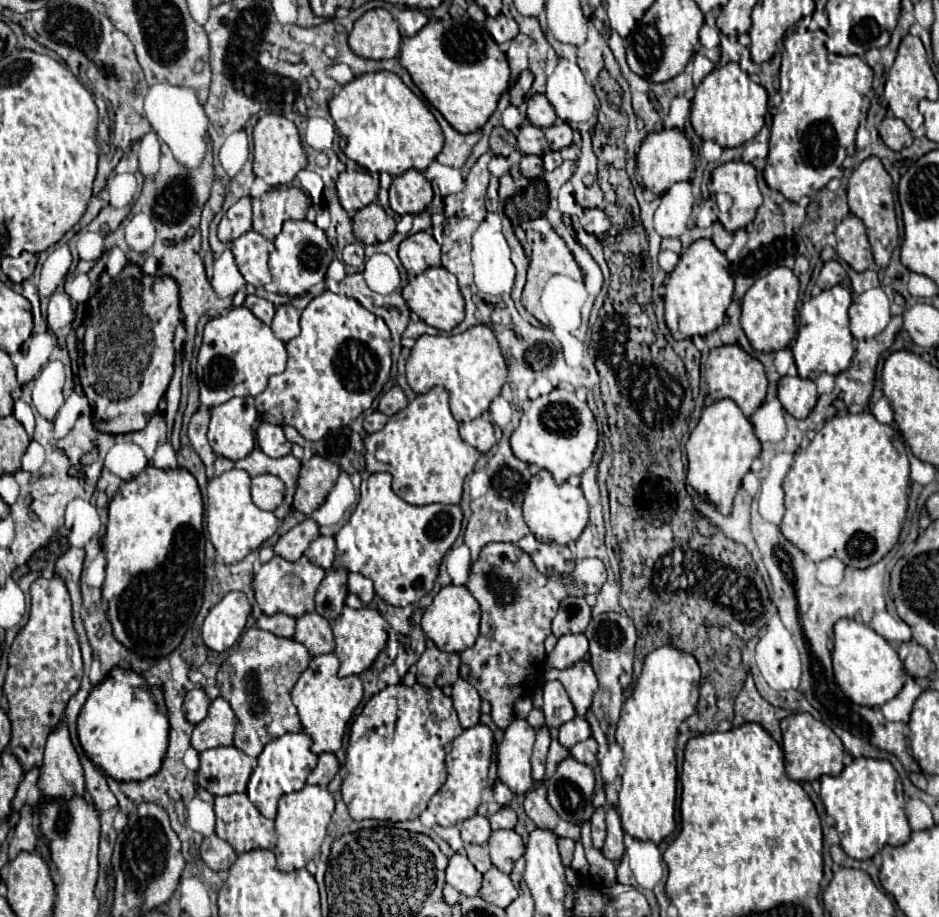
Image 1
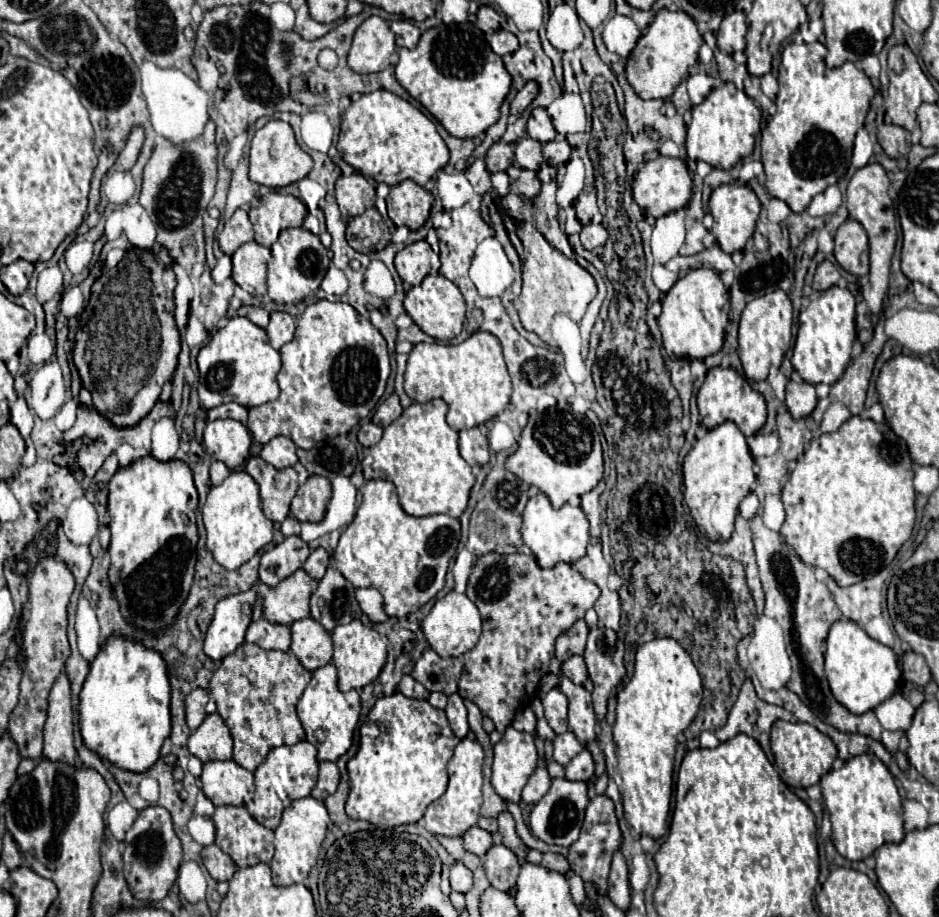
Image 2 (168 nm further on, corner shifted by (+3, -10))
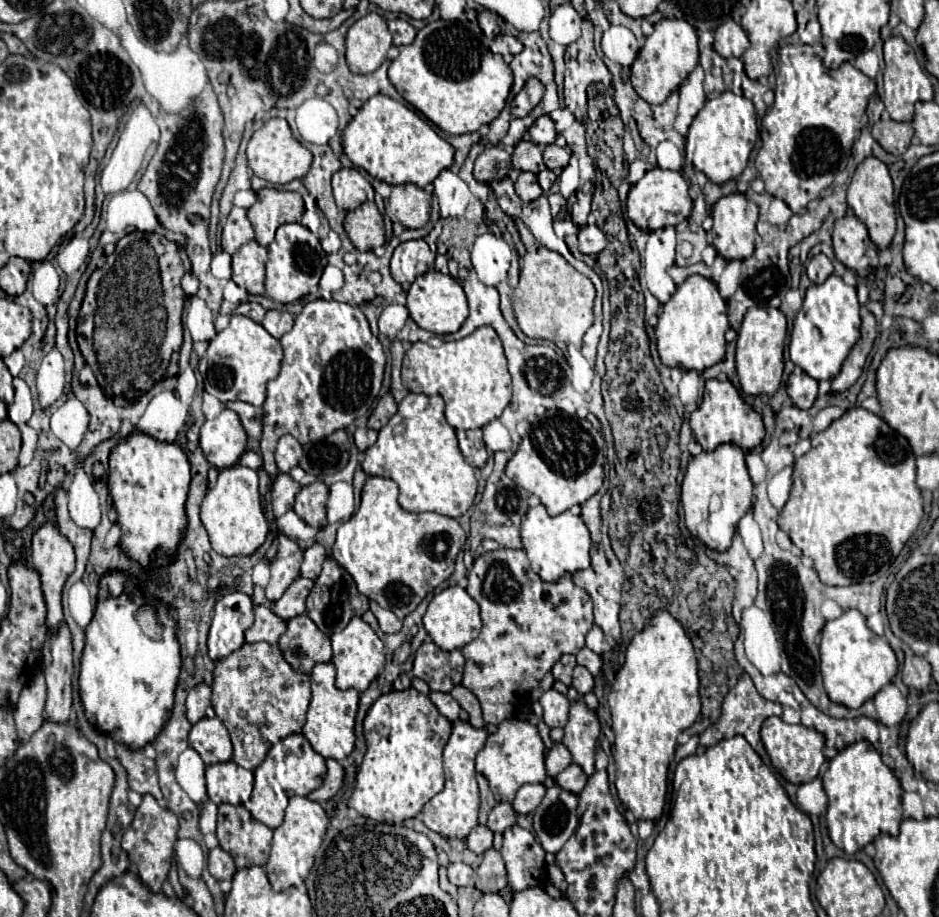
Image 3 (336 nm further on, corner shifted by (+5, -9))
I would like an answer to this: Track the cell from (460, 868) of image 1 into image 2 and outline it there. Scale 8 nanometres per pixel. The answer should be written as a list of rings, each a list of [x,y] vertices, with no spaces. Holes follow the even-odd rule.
[[[456,862],[452,868],[450,868],[450,886],[454,892],[470,892],[474,882],[472,882],[472,872],[462,864],[462,862]]]

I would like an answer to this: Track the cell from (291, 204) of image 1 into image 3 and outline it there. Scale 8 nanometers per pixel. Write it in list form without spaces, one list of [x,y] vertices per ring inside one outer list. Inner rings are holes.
[[[264,187],[258,191],[256,203],[247,211],[256,231],[256,241],[268,245],[274,241],[274,233],[284,223],[300,221],[304,213],[304,201],[296,191],[280,191]]]

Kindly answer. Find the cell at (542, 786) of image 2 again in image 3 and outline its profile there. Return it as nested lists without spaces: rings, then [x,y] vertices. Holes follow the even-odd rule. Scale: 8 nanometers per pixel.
[[[532,783],[532,785],[526,785],[522,787],[518,793],[516,793],[516,799],[512,801],[516,813],[520,815],[530,815],[536,811],[538,803],[542,801],[542,795],[546,793],[546,787],[542,783]]]

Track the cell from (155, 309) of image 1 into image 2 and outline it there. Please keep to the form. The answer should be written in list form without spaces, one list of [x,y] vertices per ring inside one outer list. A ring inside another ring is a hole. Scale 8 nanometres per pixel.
[[[132,248],[116,266],[116,274],[106,280],[100,298],[92,308],[94,330],[90,332],[86,348],[86,362],[92,376],[90,394],[94,400],[94,408],[116,428],[132,428],[132,424],[138,424],[142,418],[146,418],[158,402],[162,386],[172,378],[176,370],[176,358],[180,354],[180,334],[174,324],[174,288],[174,272],[160,260],[156,260],[152,250]]]

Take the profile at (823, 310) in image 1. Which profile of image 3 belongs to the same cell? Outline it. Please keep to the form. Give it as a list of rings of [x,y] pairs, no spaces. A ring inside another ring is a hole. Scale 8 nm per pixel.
[[[830,275],[822,285],[810,285],[806,289],[804,295],[804,307],[798,311],[792,333],[790,333],[790,359],[794,361],[794,365],[798,365],[800,369],[804,369],[810,377],[814,379],[834,379],[844,363],[844,359],[848,357],[850,349],[854,347],[854,343],[860,339],[860,303],[858,303],[858,295],[856,295],[856,287],[850,287],[842,281],[842,277],[838,275]]]

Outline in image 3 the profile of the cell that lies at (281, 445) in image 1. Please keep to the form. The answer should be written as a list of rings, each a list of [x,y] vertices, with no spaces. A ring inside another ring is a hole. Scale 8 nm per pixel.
[[[292,435],[280,437],[278,439],[278,447],[276,447],[278,469],[282,473],[288,473],[292,467],[300,465],[300,459],[302,459],[302,445]]]

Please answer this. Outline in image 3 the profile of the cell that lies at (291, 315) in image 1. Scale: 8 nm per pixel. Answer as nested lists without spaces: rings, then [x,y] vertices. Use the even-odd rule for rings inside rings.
[[[266,311],[266,317],[262,321],[262,327],[276,339],[280,339],[284,333],[292,329],[294,317],[288,311]]]

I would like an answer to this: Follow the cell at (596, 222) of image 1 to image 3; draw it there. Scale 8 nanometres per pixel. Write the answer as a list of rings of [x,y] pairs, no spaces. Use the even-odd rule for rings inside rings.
[[[586,225],[580,227],[578,231],[578,241],[580,241],[580,253],[596,257],[604,247],[606,247],[606,237],[596,225]]]

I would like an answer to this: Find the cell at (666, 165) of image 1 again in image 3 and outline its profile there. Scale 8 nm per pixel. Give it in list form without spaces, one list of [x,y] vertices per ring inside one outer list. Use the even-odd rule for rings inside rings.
[[[654,167],[628,193],[628,217],[642,231],[676,227],[678,223],[688,219],[690,211],[692,199],[688,195],[688,183],[680,171],[664,171],[660,167]]]

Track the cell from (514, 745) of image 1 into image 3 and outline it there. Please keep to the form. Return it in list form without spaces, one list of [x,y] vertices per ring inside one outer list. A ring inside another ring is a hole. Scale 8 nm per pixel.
[[[508,719],[498,725],[498,731],[488,735],[484,749],[476,757],[476,771],[488,779],[496,801],[512,803],[516,791],[526,783],[544,783],[544,743],[536,725],[522,719]]]

